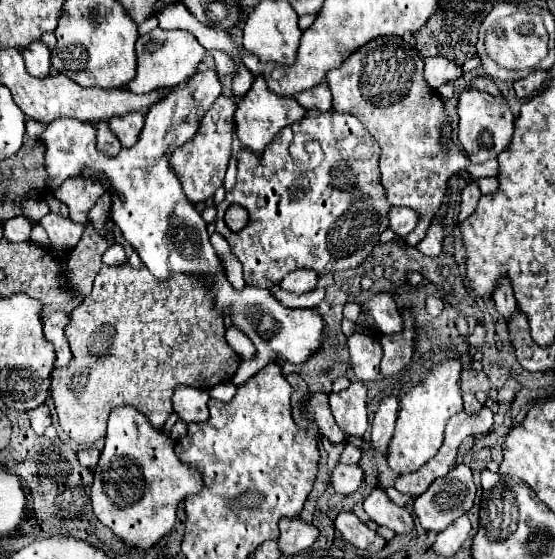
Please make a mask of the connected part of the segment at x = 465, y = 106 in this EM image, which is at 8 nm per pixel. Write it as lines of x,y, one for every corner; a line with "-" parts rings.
468,88
460,92
456,108
458,108
458,118
460,118
458,142
472,162
484,162
484,160
496,158
510,144
510,138
514,132
514,126
512,126
514,118
502,96
490,96
486,92

